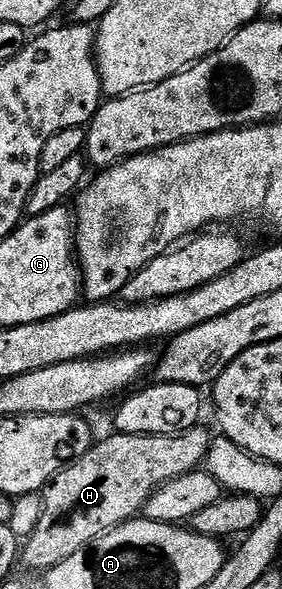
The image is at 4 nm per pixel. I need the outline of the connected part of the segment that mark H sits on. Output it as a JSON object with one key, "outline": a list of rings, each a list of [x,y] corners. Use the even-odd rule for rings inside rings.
{"outline":[[[195,425],[184,434],[161,436],[133,436],[132,434],[112,433],[112,438],[104,442],[96,441],[91,451],[76,458],[69,466],[64,466],[42,491],[43,511],[37,520],[35,530],[21,546],[21,562],[31,570],[46,572],[61,564],[73,552],[90,546],[96,538],[109,533],[123,522],[130,522],[142,511],[149,496],[165,485],[169,480],[185,476],[190,470],[200,469],[204,465],[207,449],[211,447],[212,431],[202,430],[202,425]]]}

